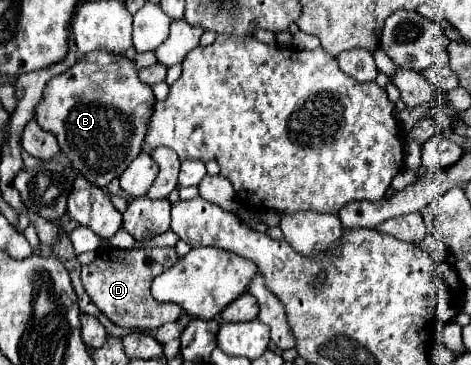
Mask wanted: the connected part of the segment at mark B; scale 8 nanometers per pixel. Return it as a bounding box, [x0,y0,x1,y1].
[36,50,156,188]

